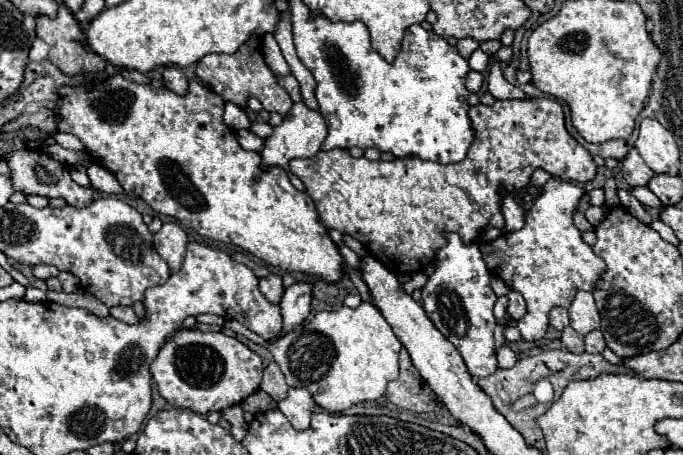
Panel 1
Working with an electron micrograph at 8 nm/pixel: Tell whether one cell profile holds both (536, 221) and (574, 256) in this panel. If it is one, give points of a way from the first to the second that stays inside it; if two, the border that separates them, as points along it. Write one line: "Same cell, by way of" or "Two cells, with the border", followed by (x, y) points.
Same cell, by way of (573, 259)

